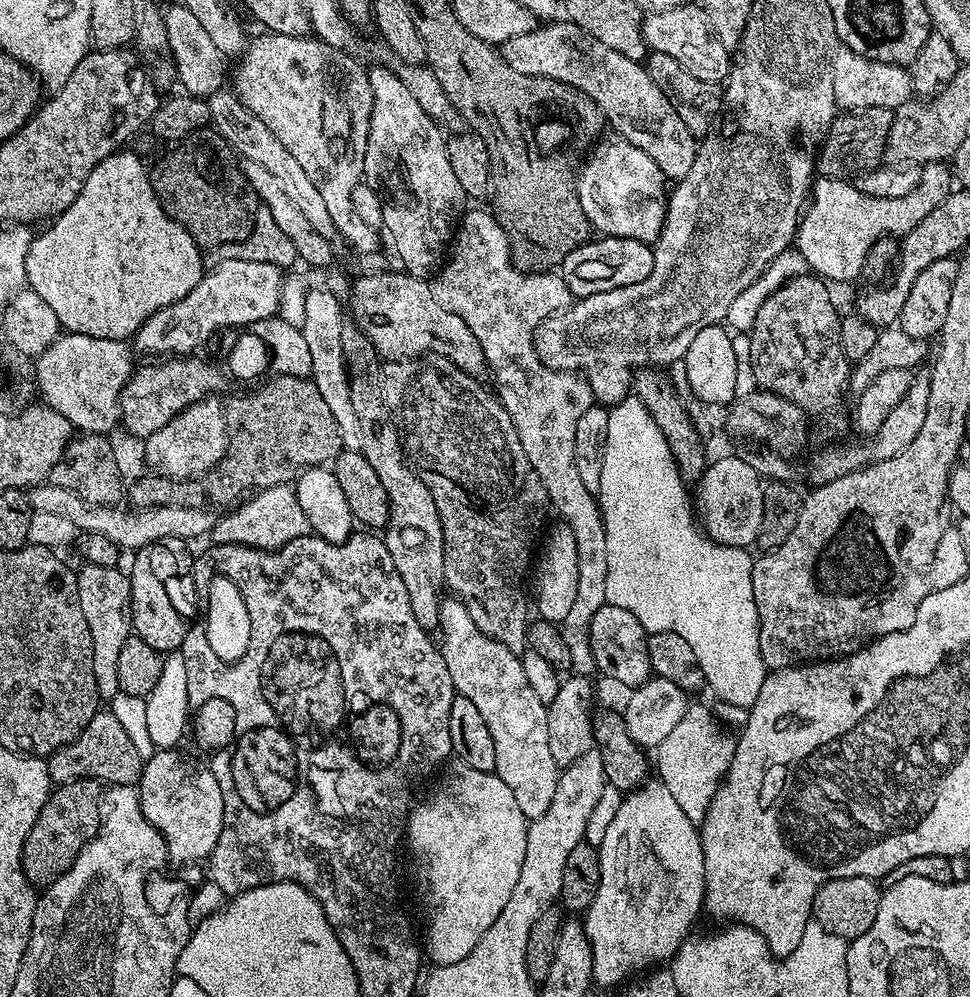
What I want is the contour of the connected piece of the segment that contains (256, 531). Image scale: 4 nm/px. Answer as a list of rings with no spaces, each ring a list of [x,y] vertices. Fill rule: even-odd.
[[[291,483],[261,488],[251,498],[245,499],[229,512],[232,513],[224,517],[221,515],[213,526],[210,533],[212,544],[245,544],[247,548],[271,550],[280,548],[299,536],[307,536],[310,532],[306,515],[298,504],[296,490]]]

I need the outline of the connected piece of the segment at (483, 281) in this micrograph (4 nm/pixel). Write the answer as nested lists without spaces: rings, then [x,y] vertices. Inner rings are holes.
[[[480,208],[474,209],[473,212],[465,211],[461,215],[454,232],[454,243],[450,248],[450,259],[435,273],[431,285],[434,298],[438,298],[438,302],[442,302],[446,310],[458,314],[458,318],[462,318],[462,322],[470,326],[474,338],[478,338],[487,371],[490,376],[492,372],[493,378],[496,379],[495,395],[510,414],[518,438],[522,442],[522,450],[526,450],[526,458],[530,466],[534,466],[551,507],[554,512],[556,508],[557,514],[560,515],[557,517],[567,524],[574,534],[574,542],[578,546],[578,595],[559,629],[566,638],[566,646],[570,646],[571,671],[576,674],[595,673],[596,662],[590,648],[588,627],[594,614],[606,602],[606,530],[604,519],[600,517],[597,497],[590,490],[586,490],[586,486],[582,486],[582,478],[578,478],[578,466],[574,462],[574,434],[578,430],[578,418],[582,418],[586,410],[594,407],[594,397],[592,387],[583,375],[547,368],[538,358],[534,339],[540,321],[547,316],[555,316],[573,303],[572,291],[555,271],[521,272],[512,262],[508,235],[504,233],[504,228],[496,221],[491,211],[483,212]]]

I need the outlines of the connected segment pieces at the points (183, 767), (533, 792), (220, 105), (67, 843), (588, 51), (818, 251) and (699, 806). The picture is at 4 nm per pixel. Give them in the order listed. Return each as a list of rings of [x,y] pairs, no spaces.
[[[156,750],[152,755],[147,757],[144,762],[144,769],[140,775],[138,785],[140,793],[140,805],[142,806],[142,814],[146,814],[146,818],[157,828],[164,836],[164,841],[168,847],[169,861],[180,864],[188,864],[191,860],[207,861],[209,854],[214,850],[214,846],[218,842],[218,834],[222,834],[222,822],[224,821],[224,807],[222,806],[222,789],[218,786],[218,778],[214,778],[211,767],[207,763],[199,764],[196,760],[191,760],[188,756],[183,756],[180,750]]]
[[[448,598],[440,605],[440,634],[439,650],[446,662],[446,670],[450,670],[452,685],[455,686],[459,695],[470,698],[482,718],[486,722],[486,730],[490,730],[490,738],[494,738],[494,754],[496,755],[496,771],[498,778],[510,786],[514,793],[522,814],[529,822],[537,820],[546,812],[550,802],[554,799],[554,790],[558,786],[561,765],[554,762],[554,754],[550,754],[550,730],[548,729],[548,706],[547,703],[536,693],[528,672],[524,669],[521,657],[510,651],[502,642],[491,640],[482,630],[474,626],[474,618],[466,610],[466,606],[455,598]]]
[[[218,91],[207,97],[207,102],[210,106],[211,127],[219,132],[221,138],[232,147],[237,157],[250,162],[258,162],[258,166],[266,166],[266,170],[270,170],[270,174],[278,178],[282,190],[286,190],[286,198],[290,198],[290,202],[294,202],[294,206],[302,210],[302,216],[306,218],[306,222],[310,222],[310,226],[318,230],[322,238],[326,238],[329,242],[335,241],[338,233],[334,222],[330,222],[330,214],[326,214],[326,201],[322,198],[322,194],[318,194],[318,186],[310,182],[306,170],[302,170],[302,165],[298,163],[298,158],[294,158],[294,154],[290,154],[290,150],[286,150],[286,146],[282,146],[282,142],[274,138],[270,126],[266,126],[262,118],[246,110],[246,106],[242,106],[235,91]]]
[[[72,780],[53,787],[34,826],[30,826],[30,834],[24,840],[24,853],[20,855],[26,878],[37,889],[53,884],[72,865],[74,858],[78,858],[84,845],[94,839],[100,829],[101,795],[102,785],[98,780]]]
[[[544,22],[530,34],[518,34],[510,38],[502,45],[504,61],[522,74],[554,78],[589,96],[598,106],[598,110],[602,110],[605,121],[611,127],[613,124],[623,139],[638,146],[638,150],[650,154],[658,170],[662,170],[669,181],[679,182],[686,174],[690,174],[690,166],[694,166],[698,147],[697,137],[692,136],[690,130],[686,130],[686,122],[678,118],[675,106],[669,102],[668,95],[656,85],[654,78],[650,78],[647,67],[641,61],[626,58],[626,54],[618,54],[618,50],[610,50],[610,46],[598,42],[598,38],[590,38],[590,34],[586,34],[586,30],[578,26],[567,22],[556,23]]]
[[[943,163],[925,164],[920,169],[918,186],[914,186],[910,194],[902,194],[902,198],[874,198],[870,194],[862,194],[855,183],[844,178],[817,179],[813,183],[810,203],[801,219],[800,229],[796,232],[795,251],[799,252],[805,265],[825,281],[859,277],[874,242],[884,236],[902,238],[914,230],[914,226],[918,226],[918,222],[922,222],[934,206],[948,197],[948,176],[950,180],[949,169]]]
[[[693,703],[686,710],[682,722],[670,730],[670,735],[660,743],[660,772],[658,778],[674,794],[678,807],[699,826],[703,820],[714,794],[724,775],[730,770],[734,758],[736,736],[725,725],[721,724],[711,707]]]

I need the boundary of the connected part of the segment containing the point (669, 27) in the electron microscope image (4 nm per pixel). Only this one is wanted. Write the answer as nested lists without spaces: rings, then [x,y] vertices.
[[[685,2],[682,6],[674,6],[674,10],[662,10],[645,15],[644,42],[652,52],[670,54],[677,62],[682,62],[694,78],[716,86],[727,81],[730,75],[730,60],[728,64],[729,49],[717,36],[712,35],[712,27],[699,3]]]

